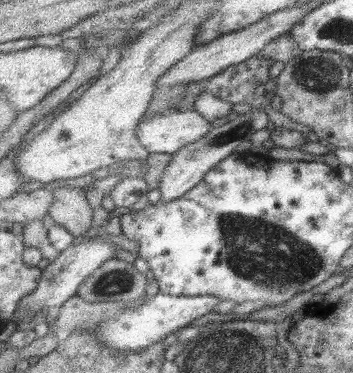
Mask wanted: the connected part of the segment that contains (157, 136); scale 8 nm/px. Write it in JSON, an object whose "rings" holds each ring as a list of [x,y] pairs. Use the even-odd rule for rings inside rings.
{"rings":[[[190,109],[156,114],[139,125],[137,134],[150,152],[173,155],[189,144],[202,140],[212,128],[205,116]]]}

